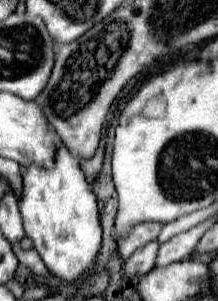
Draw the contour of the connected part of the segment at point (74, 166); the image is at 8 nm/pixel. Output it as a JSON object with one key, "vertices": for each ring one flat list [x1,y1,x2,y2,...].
{"vertices":[[57,144,55,160,51,168,29,164,21,168,23,174,23,198,19,212,23,218,25,234,33,240,33,248,43,258,49,272,65,282,73,282,79,276,93,270,93,260,101,248,101,226,97,198,89,190,79,160,71,156,67,146]]}

